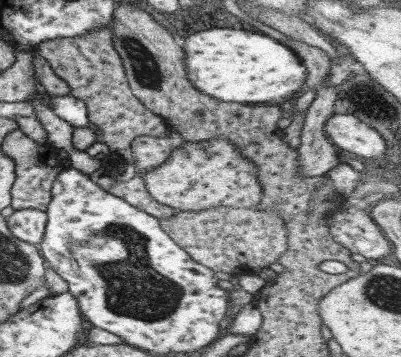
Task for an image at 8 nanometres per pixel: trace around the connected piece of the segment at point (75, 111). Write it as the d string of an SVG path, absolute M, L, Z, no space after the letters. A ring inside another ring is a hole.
M40 91L37 97L43 100L49 109L68 123L70 127L88 126L88 114L83 100L74 98L69 94L50 97L44 91Z

